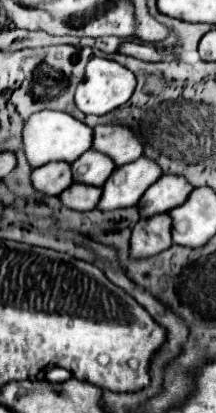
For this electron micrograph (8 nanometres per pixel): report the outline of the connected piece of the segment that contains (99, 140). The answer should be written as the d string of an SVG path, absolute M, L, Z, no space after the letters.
M98 125L94 129L92 149L108 153L108 157L112 157L118 167L136 161L144 151L136 133L124 125Z

